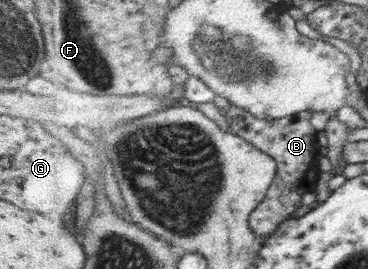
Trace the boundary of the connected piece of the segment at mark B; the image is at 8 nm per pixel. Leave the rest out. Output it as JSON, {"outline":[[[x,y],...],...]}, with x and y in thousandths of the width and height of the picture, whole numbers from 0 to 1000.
{"outline":[[[628,390],[611,428],[611,446],[641,502],[671,517],[685,539],[747,587],[755,606],[747,684],[704,755],[704,770],[682,792],[679,840],[701,881],[745,862],[821,762],[821,725],[859,710],[859,677],[870,651],[861,602],[870,480],[848,472],[848,424],[837,413],[766,442],[707,442],[649,394]]]}

